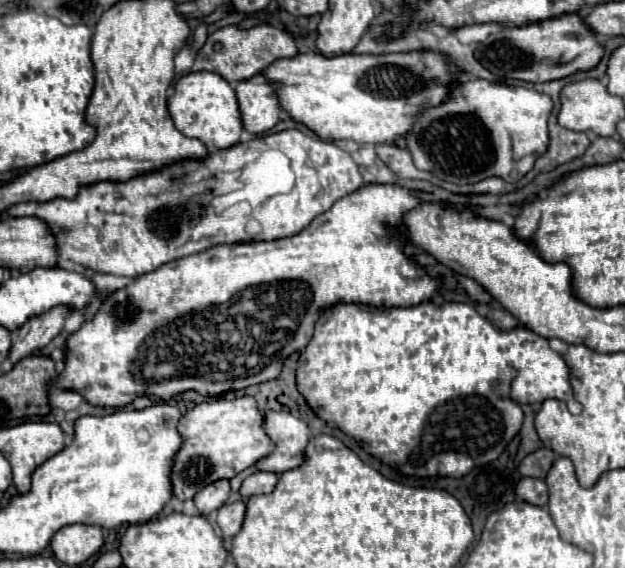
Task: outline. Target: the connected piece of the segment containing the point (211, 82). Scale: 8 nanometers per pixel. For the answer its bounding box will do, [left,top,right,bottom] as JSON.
[168,72,244,150]

